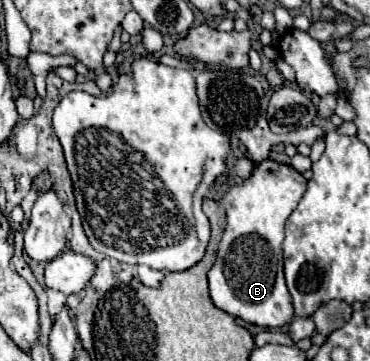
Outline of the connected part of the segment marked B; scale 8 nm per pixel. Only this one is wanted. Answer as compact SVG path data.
M265 160L255 166L251 178L233 186L221 204L227 212L227 228L219 244L219 254L209 270L209 292L217 308L261 328L283 328L295 312L283 276L283 236L285 222L297 208L307 180L291 166Z

